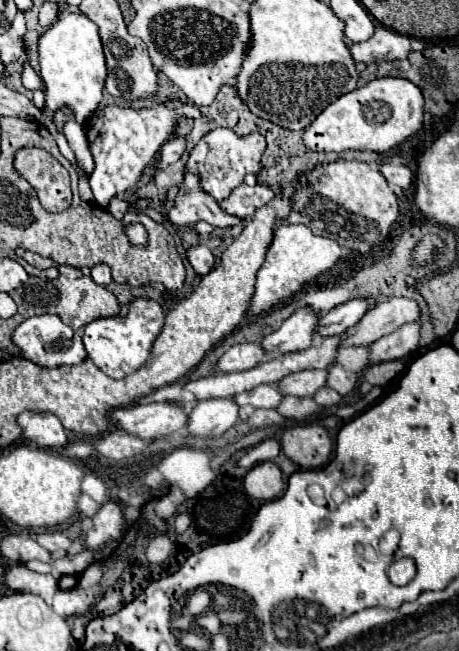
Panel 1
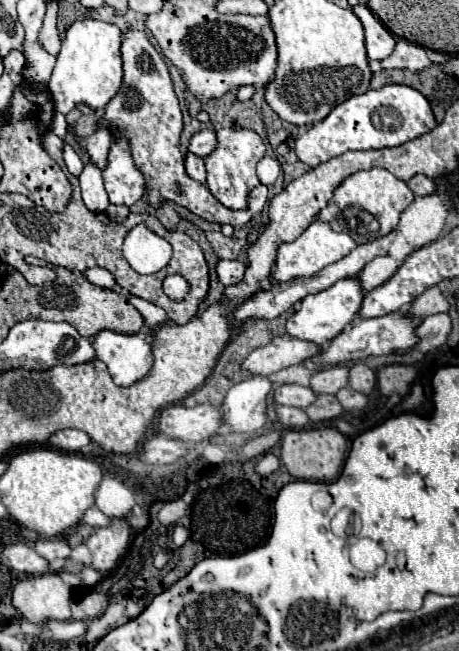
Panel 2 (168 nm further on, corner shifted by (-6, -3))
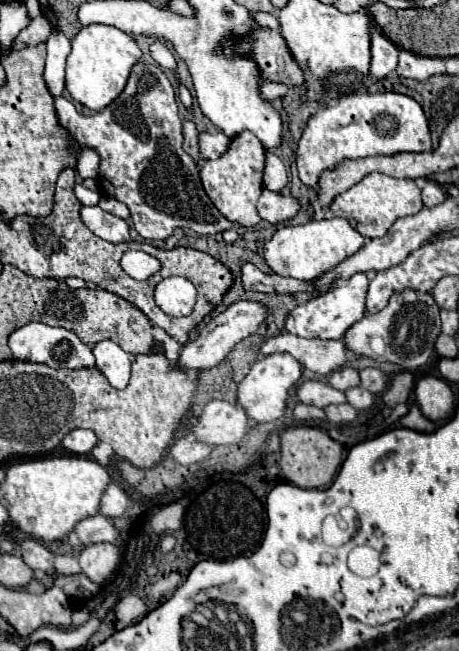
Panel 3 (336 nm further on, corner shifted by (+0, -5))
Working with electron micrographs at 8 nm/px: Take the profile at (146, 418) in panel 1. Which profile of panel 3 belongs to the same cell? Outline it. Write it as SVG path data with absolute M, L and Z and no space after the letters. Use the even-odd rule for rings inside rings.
M209 401L191 433L207 445L235 445L245 439L249 429L251 421L241 405Z

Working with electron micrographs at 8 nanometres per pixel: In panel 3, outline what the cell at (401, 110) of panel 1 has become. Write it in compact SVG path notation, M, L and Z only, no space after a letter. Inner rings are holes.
M363 93L347 95L333 105L321 107L309 117L297 143L297 171L307 187L317 187L323 171L337 167L345 159L363 159L373 155L423 153L431 149L429 123L421 105L401 93Z

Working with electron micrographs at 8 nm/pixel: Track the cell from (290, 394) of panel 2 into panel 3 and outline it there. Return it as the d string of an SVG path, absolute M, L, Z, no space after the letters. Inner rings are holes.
M305 381L297 389L297 397L301 403L315 405L315 407L327 407L333 403L345 403L345 393L339 389L333 389L325 381Z

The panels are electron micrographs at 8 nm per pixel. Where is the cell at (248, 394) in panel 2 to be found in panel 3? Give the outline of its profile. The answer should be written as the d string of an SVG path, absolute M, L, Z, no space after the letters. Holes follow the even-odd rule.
M271 353L263 359L259 359L249 375L241 381L239 385L239 405L247 411L249 419L257 421L257 423L267 423L267 421L275 421L279 417L283 417L285 407L287 407L287 399L289 399L289 391L299 383L303 375L303 365L289 353Z

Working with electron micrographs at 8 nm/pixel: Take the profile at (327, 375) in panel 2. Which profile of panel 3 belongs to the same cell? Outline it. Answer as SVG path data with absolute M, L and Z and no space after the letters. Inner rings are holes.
M341 367L329 375L329 385L333 385L339 391L347 391L351 387L357 387L361 383L359 371L351 367Z

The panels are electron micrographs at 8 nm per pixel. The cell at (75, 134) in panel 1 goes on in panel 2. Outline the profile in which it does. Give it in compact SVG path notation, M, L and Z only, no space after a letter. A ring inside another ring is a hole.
M87 161L81 175L79 175L83 201L91 211L105 211L109 207L109 199L107 199L107 193L105 193L105 187L103 187L101 173L103 171L95 163Z

